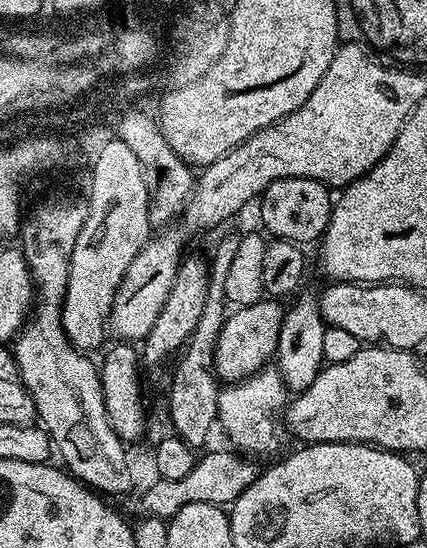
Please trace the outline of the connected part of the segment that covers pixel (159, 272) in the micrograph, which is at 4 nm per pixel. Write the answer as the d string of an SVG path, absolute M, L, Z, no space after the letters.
M341 43L326 74L322 74L318 86L314 86L306 102L297 104L287 116L258 130L253 136L234 146L234 150L222 154L222 158L218 158L201 171L204 172L201 176L199 174L195 177L190 199L182 212L185 229L168 226L160 232L161 236L153 235L148 245L138 254L138 258L130 262L130 270L126 270L118 286L116 300L112 303L112 313L108 315L108 327L111 335L116 335L117 341L143 341L144 337L150 334L154 322L158 322L158 314L162 314L162 306L166 306L170 286L174 286L174 278L180 269L180 251L188 240L188 232L196 232L199 228L212 228L230 216L235 217L246 202L265 192L270 182L278 182L282 178L314 178L327 184L329 189L343 190L353 184L359 176L367 174L386 155L386 144L392 144L390 138L394 138L394 134L400 132L384 132L384 116L376 116L374 100L368 100L368 63L373 59L373 53L363 43Z

